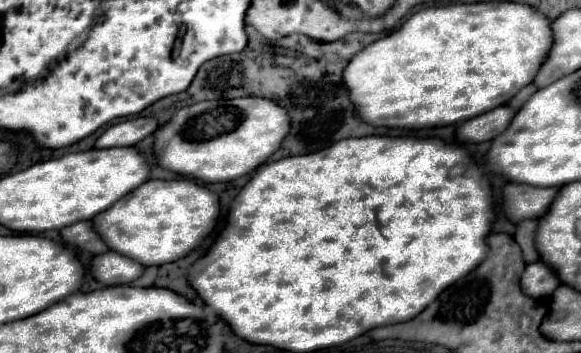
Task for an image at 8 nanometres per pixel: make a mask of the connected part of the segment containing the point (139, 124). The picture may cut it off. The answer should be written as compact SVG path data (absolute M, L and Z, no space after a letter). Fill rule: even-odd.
M153 117L127 119L127 121L121 121L117 125L111 125L95 141L95 147L97 149L105 149L105 147L129 147L129 145L137 145L141 139L151 135L157 127L159 127L159 123Z

